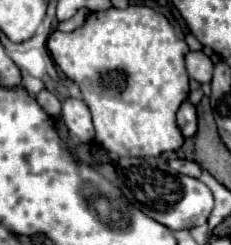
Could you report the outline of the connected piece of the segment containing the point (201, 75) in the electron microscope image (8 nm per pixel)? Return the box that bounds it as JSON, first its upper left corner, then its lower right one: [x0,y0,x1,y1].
[186,52,212,84]

